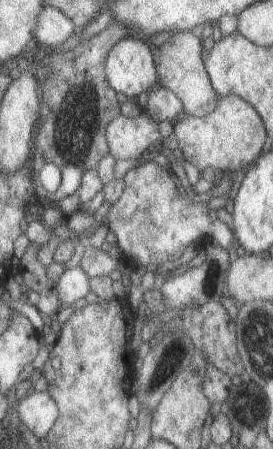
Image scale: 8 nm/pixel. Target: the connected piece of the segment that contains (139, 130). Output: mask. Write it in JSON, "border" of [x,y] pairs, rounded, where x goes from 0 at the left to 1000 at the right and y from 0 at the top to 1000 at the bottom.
{"border":[[[524,249],[502,263],[473,263],[451,254],[399,281],[407,347],[421,356],[509,352],[553,325],[612,321],[619,285],[634,285],[634,272],[575,272],[538,249]]]}

